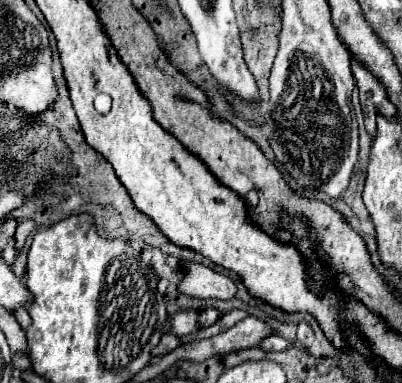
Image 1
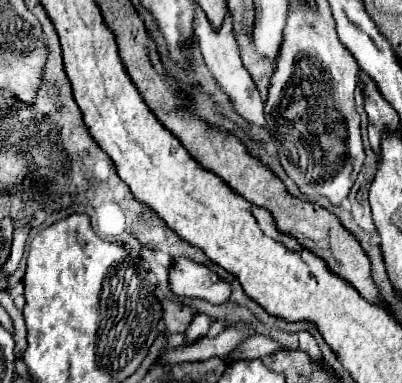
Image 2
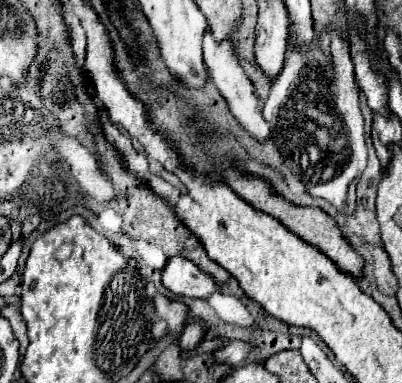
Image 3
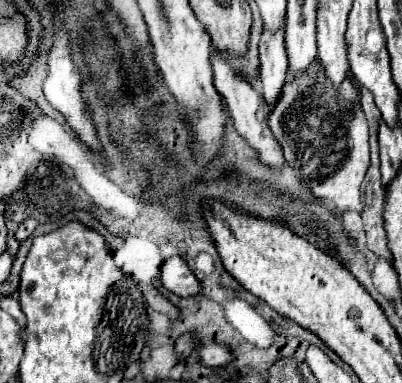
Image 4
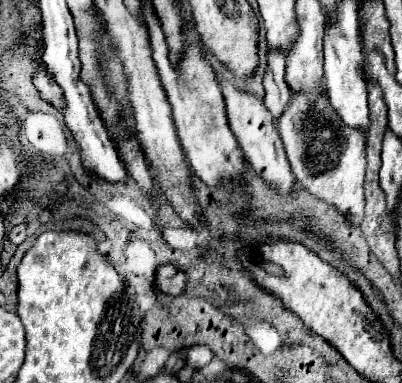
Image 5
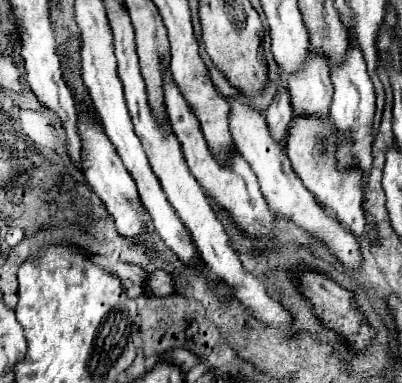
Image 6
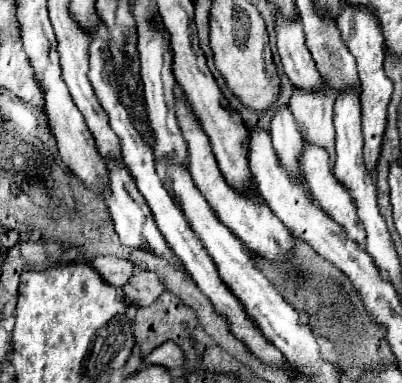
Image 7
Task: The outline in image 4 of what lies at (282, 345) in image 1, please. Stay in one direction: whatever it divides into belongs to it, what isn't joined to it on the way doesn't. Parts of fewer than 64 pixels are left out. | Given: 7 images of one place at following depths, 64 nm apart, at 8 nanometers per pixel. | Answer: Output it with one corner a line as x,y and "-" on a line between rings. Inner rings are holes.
210,344
206,348
202,348
198,354
196,354
206,366
228,366
234,362
234,356
232,352
226,348
226,346
220,346
220,344

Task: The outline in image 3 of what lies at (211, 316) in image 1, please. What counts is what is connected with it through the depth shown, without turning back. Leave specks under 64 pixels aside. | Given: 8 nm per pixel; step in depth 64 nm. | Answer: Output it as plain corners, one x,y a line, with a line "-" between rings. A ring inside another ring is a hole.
202,320
188,322
186,328
182,330
182,336
180,336
180,348
194,350
202,338
204,338
204,322

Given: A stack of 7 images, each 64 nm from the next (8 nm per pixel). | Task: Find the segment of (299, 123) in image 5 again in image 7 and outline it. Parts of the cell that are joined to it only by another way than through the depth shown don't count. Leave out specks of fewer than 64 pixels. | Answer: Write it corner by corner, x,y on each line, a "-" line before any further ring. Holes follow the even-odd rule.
304,140
298,164
300,164
300,174
304,176
304,182
306,182
308,190
312,192
316,204
320,204
320,208
324,208
324,212
328,212
328,216
332,216
348,232
348,236
352,236
352,240
358,240
358,244
364,244
364,226
362,226
362,220
358,218
358,208
354,204
354,198
348,196
350,190
344,188
344,184
340,184
338,178
332,174
328,152
324,148

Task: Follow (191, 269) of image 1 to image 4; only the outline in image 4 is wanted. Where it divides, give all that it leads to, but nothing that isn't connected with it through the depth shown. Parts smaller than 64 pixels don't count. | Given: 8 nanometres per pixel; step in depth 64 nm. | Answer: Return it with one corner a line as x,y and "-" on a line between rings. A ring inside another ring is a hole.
180,256
168,258
160,268
160,278
166,290
174,292
176,296
198,296
204,290
204,284
196,278
196,274
190,270
186,260

